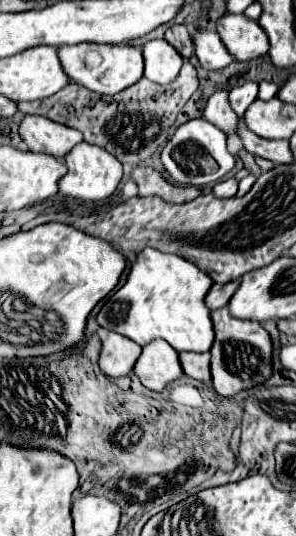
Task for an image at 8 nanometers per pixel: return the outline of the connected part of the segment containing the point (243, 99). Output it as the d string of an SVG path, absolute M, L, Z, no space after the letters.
M245 82L243 86L237 86L229 92L229 102L231 108L235 110L235 114L241 118L245 114L245 110L249 108L249 104L257 98L257 84L255 82Z

